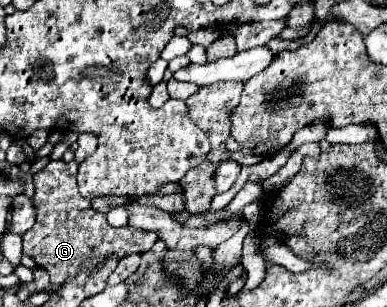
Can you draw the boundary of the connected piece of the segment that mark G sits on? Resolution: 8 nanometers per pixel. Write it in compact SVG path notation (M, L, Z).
M50 160L50 164L36 172L34 178L34 196L32 196L32 204L36 208L36 222L34 226L22 236L24 240L24 254L28 254L40 268L44 268L50 274L50 284L52 288L58 288L66 278L74 276L74 272L78 272L78 268L94 268L94 264L98 264L98 260L102 260L102 256L108 254L116 254L118 258L130 254L130 252L148 252L154 242L158 240L158 236L154 236L154 232L146 232L140 228L112 228L106 220L106 214L94 210L90 206L90 202L86 198L80 196L78 192L78 184L76 184L76 172L78 172L78 164L70 162L66 164L64 160Z

